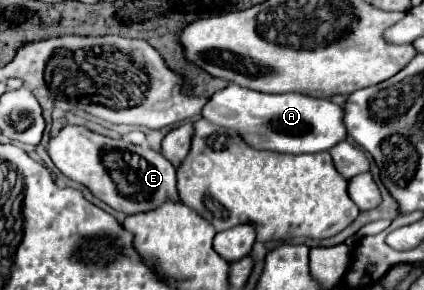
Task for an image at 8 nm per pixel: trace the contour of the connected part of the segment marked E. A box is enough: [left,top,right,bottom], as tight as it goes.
[48,126,178,214]

